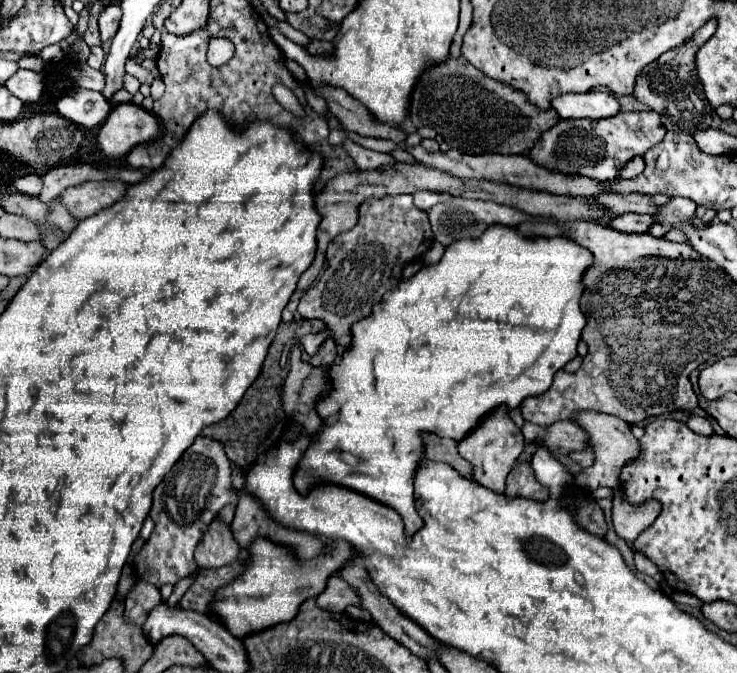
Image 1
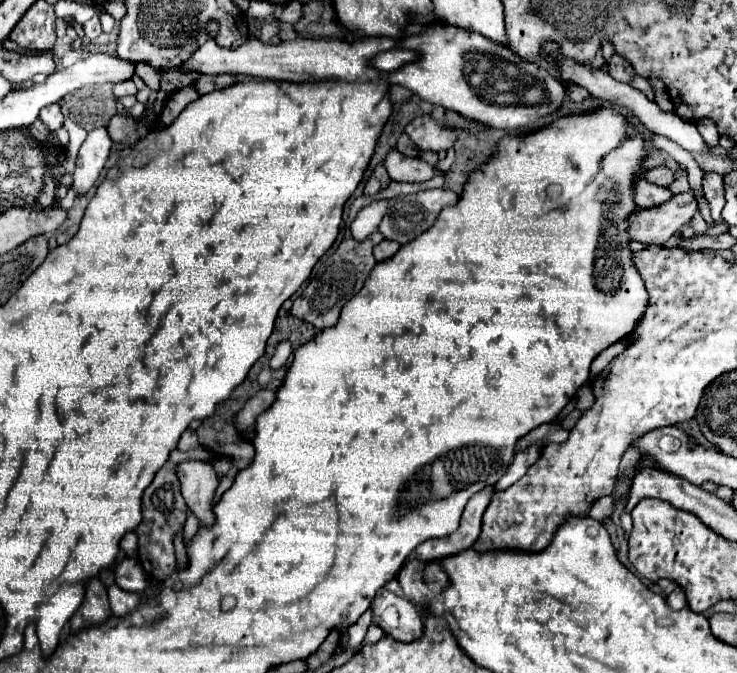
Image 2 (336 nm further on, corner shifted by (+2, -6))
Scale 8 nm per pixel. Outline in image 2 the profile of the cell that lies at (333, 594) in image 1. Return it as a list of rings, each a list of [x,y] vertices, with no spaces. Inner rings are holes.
[[[382,588],[374,602],[374,622],[380,624],[386,634],[400,642],[414,642],[422,638],[422,618],[420,610],[408,602],[404,596],[396,596]]]

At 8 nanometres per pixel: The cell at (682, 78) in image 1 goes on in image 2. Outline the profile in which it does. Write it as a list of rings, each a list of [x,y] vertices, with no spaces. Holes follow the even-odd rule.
[[[614,54],[610,60],[608,60],[608,72],[614,80],[618,82],[630,82],[630,78],[634,76],[634,70],[630,66],[630,62],[626,62],[626,58]]]

